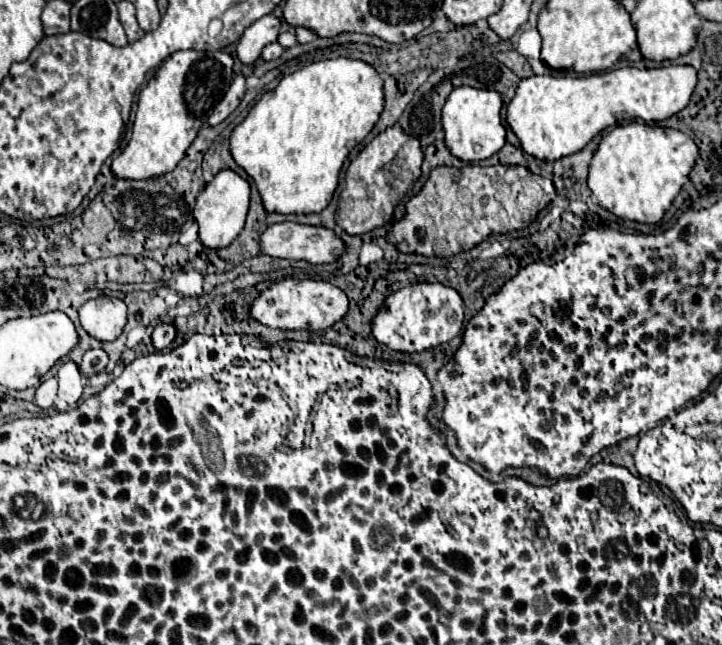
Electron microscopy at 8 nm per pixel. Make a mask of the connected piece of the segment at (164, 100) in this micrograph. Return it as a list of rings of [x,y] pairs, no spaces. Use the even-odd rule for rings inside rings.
[[[183,50],[171,54],[139,92],[133,134],[125,150],[113,158],[113,174],[119,178],[143,180],[171,172],[185,156],[185,150],[197,136],[199,128],[207,122],[213,108],[219,104],[219,100],[223,100],[235,78],[233,64],[233,56],[223,50]]]

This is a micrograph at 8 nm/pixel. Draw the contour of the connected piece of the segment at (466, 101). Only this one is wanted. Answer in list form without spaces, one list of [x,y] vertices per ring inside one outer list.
[[[461,86],[455,88],[443,106],[445,144],[451,154],[465,162],[479,162],[497,154],[505,144],[505,126],[501,120],[503,96],[497,90]]]

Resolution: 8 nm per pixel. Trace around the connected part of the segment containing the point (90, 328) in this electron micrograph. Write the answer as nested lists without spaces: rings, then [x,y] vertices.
[[[97,296],[79,308],[79,320],[93,338],[115,340],[127,322],[127,306],[119,298]]]

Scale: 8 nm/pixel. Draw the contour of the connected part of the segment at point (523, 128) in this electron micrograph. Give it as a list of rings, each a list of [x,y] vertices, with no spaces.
[[[689,64],[681,66],[661,66],[661,68],[619,68],[603,74],[591,76],[531,76],[519,82],[515,98],[507,104],[507,122],[521,140],[527,154],[541,160],[559,160],[563,156],[579,152],[593,136],[601,130],[621,124],[625,120],[643,118],[645,122],[661,122],[677,112],[681,112],[695,92],[697,70]]]

